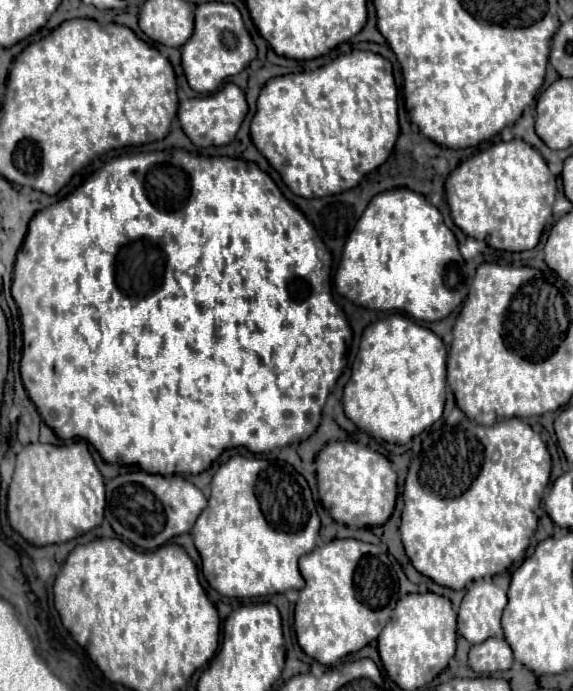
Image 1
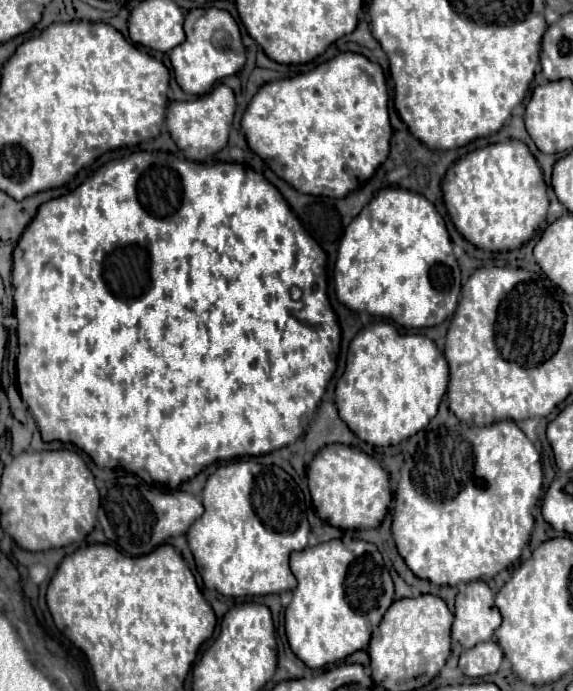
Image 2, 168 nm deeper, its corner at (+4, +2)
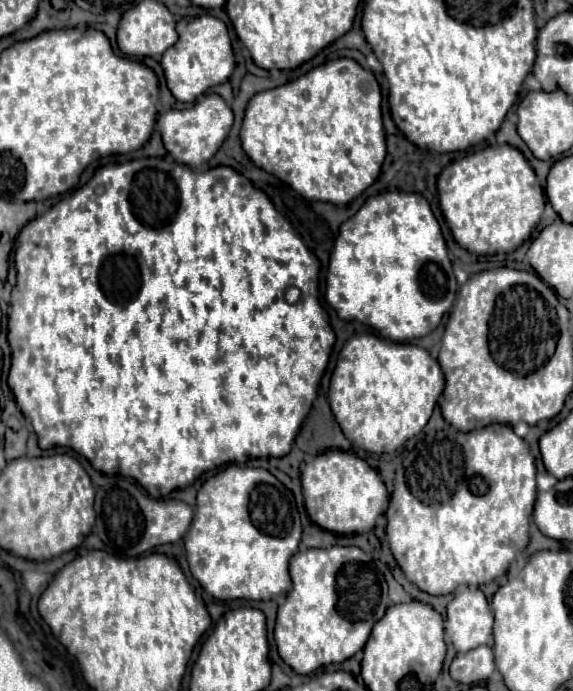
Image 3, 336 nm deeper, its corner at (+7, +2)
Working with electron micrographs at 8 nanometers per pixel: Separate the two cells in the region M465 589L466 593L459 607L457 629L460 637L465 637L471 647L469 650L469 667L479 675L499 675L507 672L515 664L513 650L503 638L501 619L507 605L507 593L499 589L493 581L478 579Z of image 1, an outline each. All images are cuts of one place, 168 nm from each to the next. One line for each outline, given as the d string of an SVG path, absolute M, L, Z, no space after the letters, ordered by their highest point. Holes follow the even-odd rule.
M478 579L465 589L459 607L457 629L471 646L492 637L503 637L501 619L507 605L507 593L493 581Z
M492 637L469 650L469 667L479 675L499 675L515 664L513 650L502 637Z

